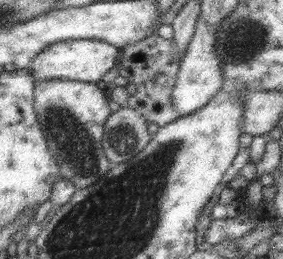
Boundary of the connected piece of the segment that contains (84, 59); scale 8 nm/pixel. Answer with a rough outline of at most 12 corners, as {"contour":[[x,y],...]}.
{"contour":[[100,39],[55,43],[29,68],[41,80],[101,85],[123,49]]}

